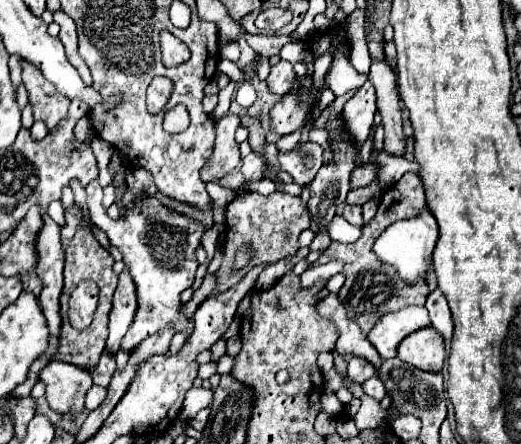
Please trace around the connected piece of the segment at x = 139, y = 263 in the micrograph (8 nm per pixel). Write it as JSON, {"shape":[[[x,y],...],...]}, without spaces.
{"shape":[[[97,178],[87,184],[87,206],[91,220],[97,224],[97,228],[101,228],[109,236],[111,244],[123,254],[123,264],[129,270],[137,288],[139,308],[131,328],[121,340],[121,348],[133,350],[147,336],[169,325],[175,330],[187,330],[187,334],[191,334],[193,332],[191,320],[181,320],[179,314],[181,308],[179,294],[185,288],[189,288],[195,280],[195,270],[199,266],[195,252],[197,248],[201,248],[203,234],[207,232],[203,222],[167,208],[157,198],[139,200],[133,204],[133,208],[127,208],[125,216],[113,220],[107,214],[107,208],[103,206],[103,190]]]}

